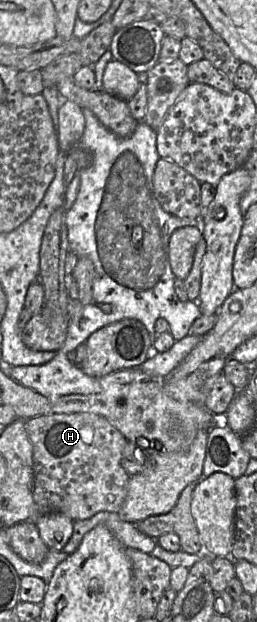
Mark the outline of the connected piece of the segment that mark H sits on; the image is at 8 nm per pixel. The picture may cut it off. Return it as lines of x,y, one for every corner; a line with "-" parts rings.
72,413
72,414
51,414
41,415
30,418
25,421
25,429
28,438
33,447
33,471
34,471
34,486
33,486
33,502
32,502
32,517
30,521
35,523
35,520
45,514
52,512
60,512
72,519
86,520
99,512
116,512
118,513
125,501
130,475
124,470
121,465
121,458
127,440
121,432
110,424
110,422
93,413

